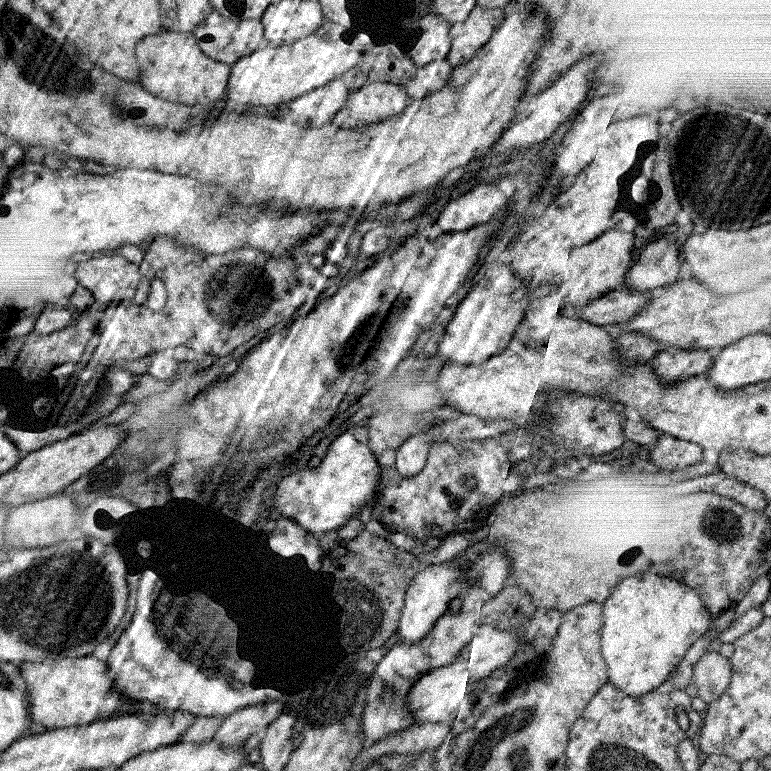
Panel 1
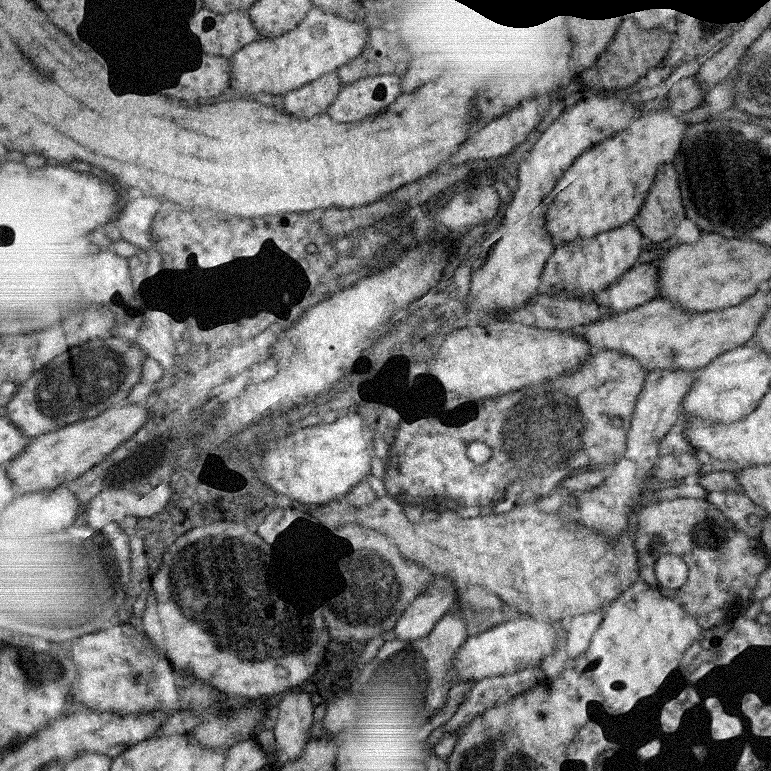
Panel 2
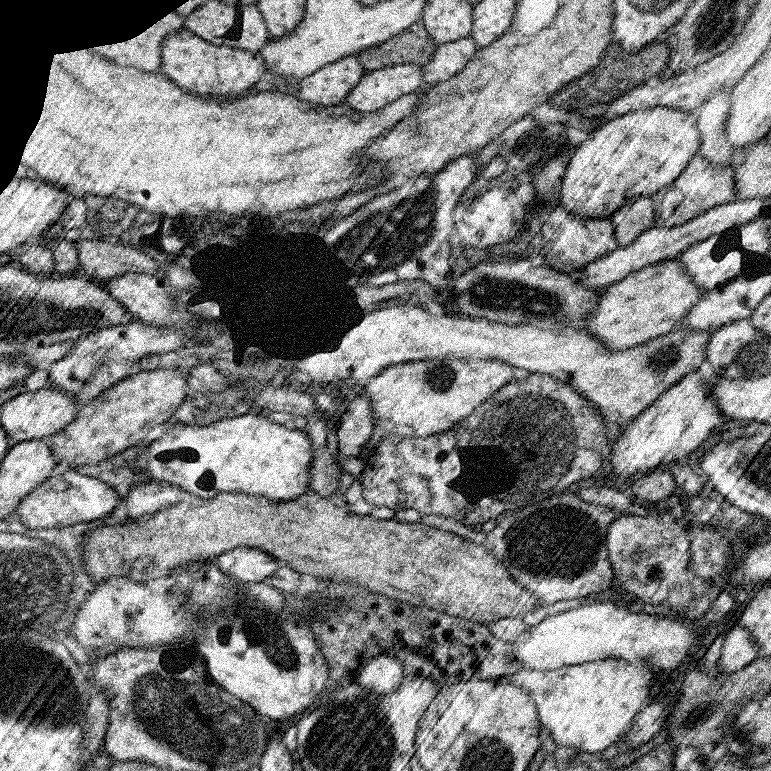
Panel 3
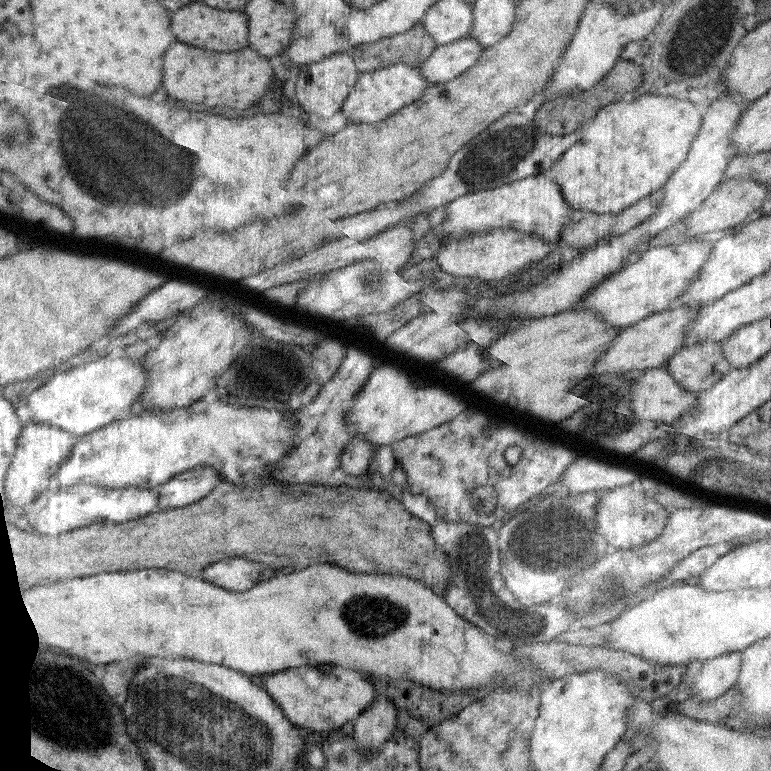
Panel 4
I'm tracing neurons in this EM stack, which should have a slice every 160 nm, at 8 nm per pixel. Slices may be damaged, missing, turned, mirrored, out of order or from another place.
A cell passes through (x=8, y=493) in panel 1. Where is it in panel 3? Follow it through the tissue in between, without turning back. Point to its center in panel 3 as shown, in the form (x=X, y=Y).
(x=121, y=418)

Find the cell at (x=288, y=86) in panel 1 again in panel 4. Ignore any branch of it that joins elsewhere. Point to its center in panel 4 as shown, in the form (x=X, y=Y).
(x=325, y=24)

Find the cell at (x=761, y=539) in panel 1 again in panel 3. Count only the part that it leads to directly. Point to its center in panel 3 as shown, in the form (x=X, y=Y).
(x=652, y=559)

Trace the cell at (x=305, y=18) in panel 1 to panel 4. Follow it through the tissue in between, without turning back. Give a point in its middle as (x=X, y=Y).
(x=272, y=16)

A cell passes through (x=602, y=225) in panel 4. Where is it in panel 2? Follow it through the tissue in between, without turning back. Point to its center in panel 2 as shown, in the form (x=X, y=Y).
(x=663, y=210)

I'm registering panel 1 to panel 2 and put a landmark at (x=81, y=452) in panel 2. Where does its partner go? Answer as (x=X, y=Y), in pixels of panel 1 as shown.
(x=89, y=459)

